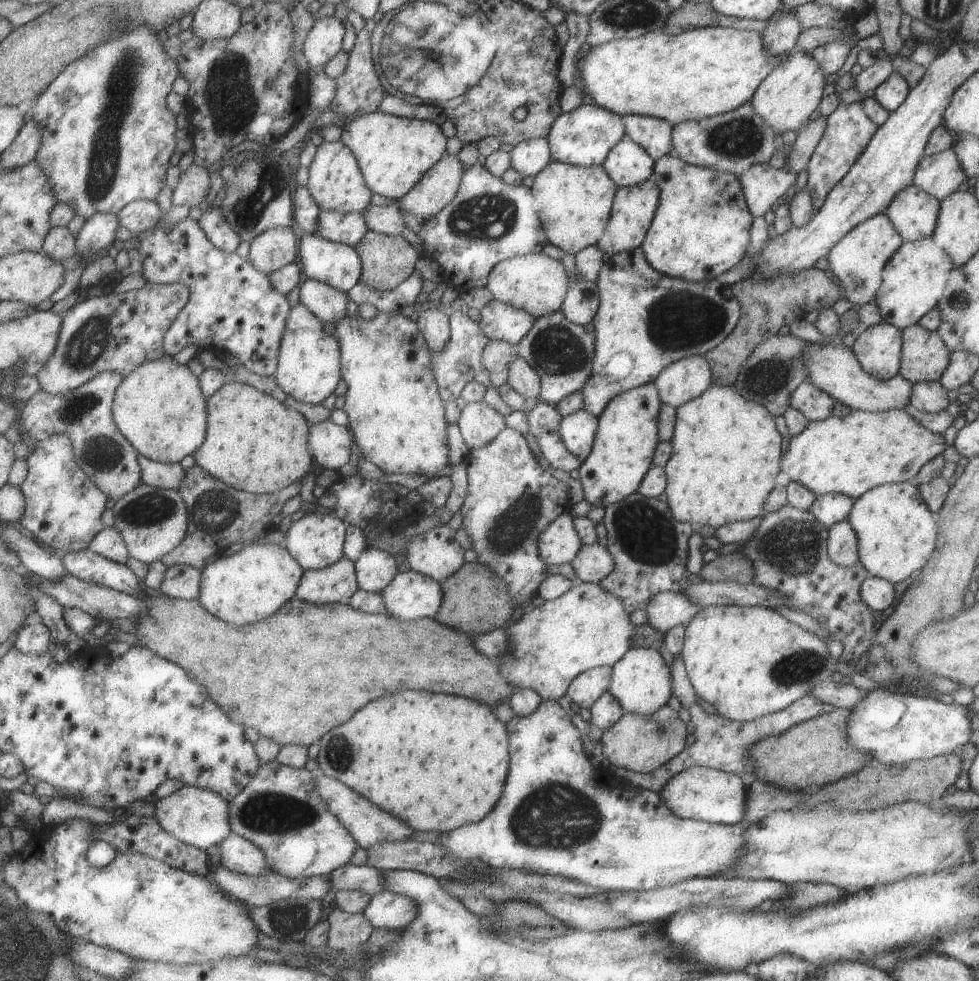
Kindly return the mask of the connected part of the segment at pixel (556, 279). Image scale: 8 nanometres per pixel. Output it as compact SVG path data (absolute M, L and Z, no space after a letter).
M527 254L505 260L493 268L487 288L496 300L511 304L515 308L529 312L535 319L555 314L563 308L569 292L567 268L561 260L553 260L547 254Z

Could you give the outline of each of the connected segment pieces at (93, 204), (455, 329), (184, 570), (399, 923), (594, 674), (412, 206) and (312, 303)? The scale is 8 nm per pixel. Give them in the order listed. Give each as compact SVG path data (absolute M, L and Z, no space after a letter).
M141 24L141 26L131 28L129 32L117 36L117 38L111 38L111 40L95 46L85 56L81 56L75 62L71 62L69 67L65 68L65 71L60 76L57 76L57 79L53 80L47 91L38 98L37 103L26 112L26 120L35 120L43 128L41 130L43 132L41 150L39 150L39 154L37 154L35 160L37 160L37 164L41 164L45 176L49 180L52 180L51 186L53 186L53 192L57 196L57 202L65 204L65 206L71 206L77 216L91 219L94 215L109 213L113 209L128 206L134 201L156 201L157 196L161 196L163 188L167 188L167 170L169 170L169 166L173 166L173 157L175 156L175 152L177 152L175 132L179 130L177 116L167 108L167 94L171 92L175 78L182 73L178 60L173 60L167 54L164 43L159 43L157 33L151 26Z
M452 312L450 316L451 341L443 352L432 352L433 372L440 385L440 394L445 402L451 402L462 398L463 390L467 384L475 381L477 374L481 372L483 365L483 354L489 345L490 339L483 333L480 322L469 318L465 312Z
M179 564L168 568L160 592L175 599L200 600L203 573L193 565Z
M385 890L373 896L365 916L375 928L401 931L419 916L419 906L406 895Z
M609 666L596 667L580 676L568 689L567 699L578 707L589 709L606 691L612 678L612 668Z
M446 153L424 179L400 199L400 208L419 221L437 216L457 196L465 168L458 156Z
M304 278L301 285L301 301L323 323L336 325L348 316L348 294L319 280Z

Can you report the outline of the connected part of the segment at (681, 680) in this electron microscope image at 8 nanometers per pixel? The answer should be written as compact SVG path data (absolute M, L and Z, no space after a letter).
M680 655L673 658L670 670L672 675L672 696L681 703L681 706L687 710L687 714L691 717L690 722L693 725L692 734L695 737L695 742L687 746L682 752L679 752L674 758L671 758L669 762L665 762L665 764L653 770L653 772L635 773L623 768L613 767L613 764L608 764L607 768L611 775L641 789L659 793L676 773L691 767L706 767L725 773L733 773L739 776L746 786L749 786L754 780L755 768L757 768L756 760L749 756L749 746L755 745L757 740L779 736L781 732L789 730L793 724L807 721L822 713L821 702L817 702L813 696L805 694L805 696L801 696L789 706L785 706L783 710L767 714L761 718L751 720L751 722L726 720L716 713L714 715L706 714L700 708L696 702L696 693L689 683Z

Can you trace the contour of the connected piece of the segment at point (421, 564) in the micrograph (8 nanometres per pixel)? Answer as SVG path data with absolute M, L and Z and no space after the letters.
M440 524L429 531L413 537L406 557L410 568L425 574L425 576L431 576L439 583L443 582L443 580L448 580L449 576L453 576L465 564L465 548L457 542L455 534L457 532L451 526Z

